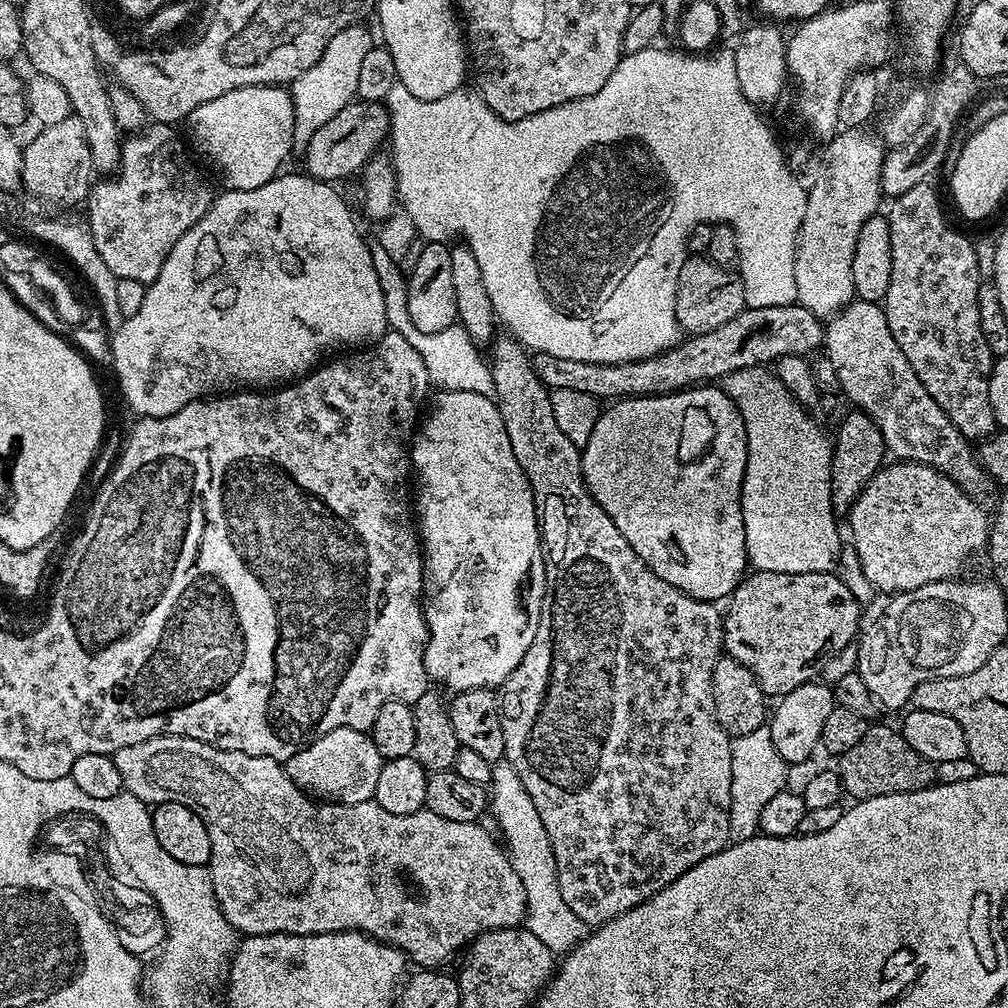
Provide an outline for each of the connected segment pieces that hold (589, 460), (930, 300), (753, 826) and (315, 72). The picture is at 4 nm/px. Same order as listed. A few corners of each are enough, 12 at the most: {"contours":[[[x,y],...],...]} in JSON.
{"contours":[[[720,386],[617,399],[582,448],[634,554],[696,600],[749,567]],[[891,201],[894,342],[969,442],[997,431],[976,245]],[[767,726],[731,737],[730,837],[757,835],[789,765]],[[338,30],[290,85],[303,146],[356,96],[372,36]]]}

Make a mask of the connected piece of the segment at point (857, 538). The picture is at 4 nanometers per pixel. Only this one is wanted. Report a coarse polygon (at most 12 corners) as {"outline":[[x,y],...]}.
{"outline":[[925,464],[881,467],[852,504],[877,593],[961,575],[985,505]]}

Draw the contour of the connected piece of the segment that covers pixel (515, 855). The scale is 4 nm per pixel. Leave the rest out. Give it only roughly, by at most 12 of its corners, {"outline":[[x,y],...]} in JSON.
{"outline":[[492,764],[490,812],[553,954],[587,936],[566,906],[546,826],[518,770]]}

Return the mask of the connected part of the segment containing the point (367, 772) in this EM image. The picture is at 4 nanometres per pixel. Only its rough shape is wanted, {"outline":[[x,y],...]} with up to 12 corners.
{"outline":[[339,728],[283,761],[303,792],[337,804],[375,797],[368,732]]}

